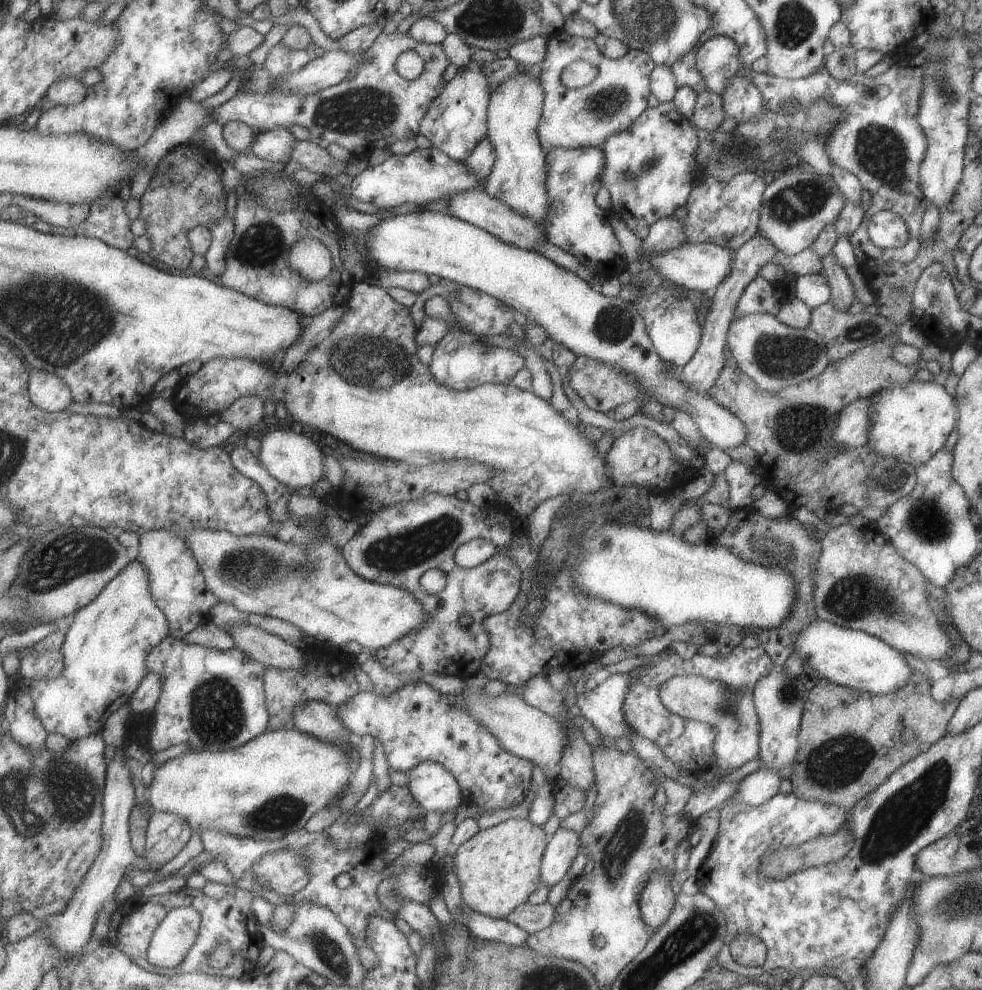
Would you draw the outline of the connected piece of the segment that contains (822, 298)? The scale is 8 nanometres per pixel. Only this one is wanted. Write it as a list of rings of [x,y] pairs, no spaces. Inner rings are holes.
[[[823,271],[819,274],[800,276],[795,279],[794,284],[794,296],[810,309],[829,303],[832,299],[831,289]]]

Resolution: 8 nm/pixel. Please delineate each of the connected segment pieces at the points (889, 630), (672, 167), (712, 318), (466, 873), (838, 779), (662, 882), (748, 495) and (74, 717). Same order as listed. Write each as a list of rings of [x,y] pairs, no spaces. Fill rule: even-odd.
[[[842,524],[842,526],[831,528],[831,530],[825,534],[823,540],[821,541],[821,556],[817,561],[817,566],[813,571],[811,580],[814,584],[814,601],[817,617],[823,621],[832,622],[833,624],[843,628],[867,633],[868,635],[874,636],[875,638],[886,642],[888,646],[892,646],[892,648],[897,649],[898,652],[902,654],[903,652],[910,653],[911,655],[913,654],[914,657],[917,657],[922,661],[926,659],[933,659],[937,660],[937,662],[942,662],[942,660],[946,660],[946,658],[954,652],[952,642],[950,642],[949,637],[939,626],[937,617],[928,605],[928,600],[930,598],[930,595],[926,594],[926,592],[930,589],[928,580],[922,575],[922,572],[919,569],[916,569],[914,564],[908,563],[904,560],[904,558],[902,558],[902,556],[900,556],[900,554],[898,554],[896,548],[884,535],[877,530],[873,531],[870,526],[864,528],[854,528],[854,526],[851,526],[850,524]]]
[[[674,102],[660,103],[657,108],[649,108],[642,112],[641,117],[630,126],[629,130],[614,134],[599,148],[605,152],[606,166],[601,177],[601,187],[605,187],[611,195],[612,212],[622,214],[630,230],[642,241],[649,237],[650,226],[658,220],[673,217],[679,207],[688,203],[688,196],[699,181],[702,181],[704,172],[699,170],[697,153],[699,139],[696,130],[691,126],[674,105]]]
[[[758,232],[751,240],[748,240],[738,250],[732,251],[732,267],[730,273],[723,279],[723,282],[714,290],[711,300],[711,307],[706,318],[704,318],[704,329],[698,351],[688,364],[680,368],[681,382],[686,387],[692,387],[699,394],[707,394],[709,389],[717,382],[718,376],[725,366],[726,356],[724,356],[724,348],[727,346],[727,333],[730,324],[733,322],[733,316],[738,302],[741,302],[743,291],[748,284],[759,275],[759,271],[767,262],[772,262],[772,258],[777,248],[774,242],[770,242],[766,236],[762,236]]]
[[[510,819],[496,827],[482,830],[465,845],[455,848],[456,874],[461,881],[463,897],[468,907],[494,919],[507,919],[520,906],[530,902],[533,895],[544,884],[543,862],[551,842],[544,827],[534,824],[529,819]]]
[[[913,671],[910,682],[904,688],[880,696],[833,684],[821,676],[807,694],[803,707],[801,730],[798,734],[799,754],[795,757],[790,774],[793,794],[800,799],[820,800],[846,810],[852,809],[858,800],[877,790],[890,774],[917,755],[926,753],[932,745],[946,736],[946,728],[962,698],[936,702],[931,696],[932,682],[923,673],[924,671]],[[904,730],[910,730],[914,734],[910,742],[904,742]]]
[[[655,871],[641,894],[641,914],[645,923],[655,932],[673,912],[677,896],[672,890],[673,878],[664,871]]]
[[[732,462],[725,470],[724,475],[730,484],[729,508],[745,508],[754,502],[752,490],[761,485],[763,476],[752,473],[743,463]]]
[[[138,558],[109,583],[101,597],[80,610],[75,623],[67,634],[63,652],[66,670],[56,680],[36,678],[31,681],[32,698],[36,702],[38,718],[42,718],[49,734],[64,734],[70,741],[82,740],[103,733],[110,718],[138,693],[140,686],[151,674],[148,658],[154,649],[171,635],[169,615],[158,605],[153,596],[150,570]]]

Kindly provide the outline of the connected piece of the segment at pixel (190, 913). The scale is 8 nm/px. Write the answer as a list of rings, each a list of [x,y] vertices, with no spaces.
[[[195,907],[170,912],[158,928],[149,951],[150,961],[164,969],[181,966],[201,938],[203,915]]]

